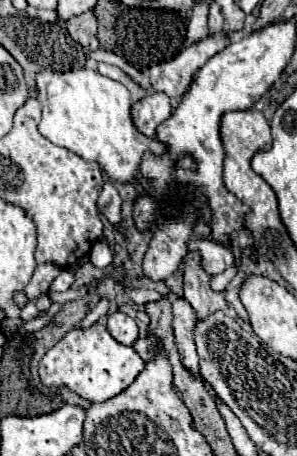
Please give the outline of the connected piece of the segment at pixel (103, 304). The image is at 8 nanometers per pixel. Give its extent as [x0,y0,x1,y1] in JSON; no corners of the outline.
[75,300,107,330]

